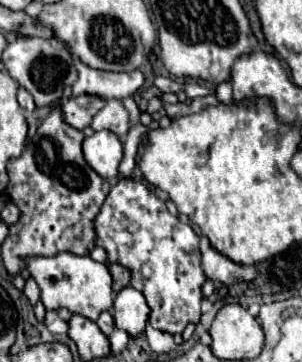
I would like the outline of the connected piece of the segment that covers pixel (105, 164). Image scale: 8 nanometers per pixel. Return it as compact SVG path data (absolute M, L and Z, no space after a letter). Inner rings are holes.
M96 131L92 137L84 139L84 157L88 165L104 179L118 175L118 165L122 161L122 143L112 131Z

